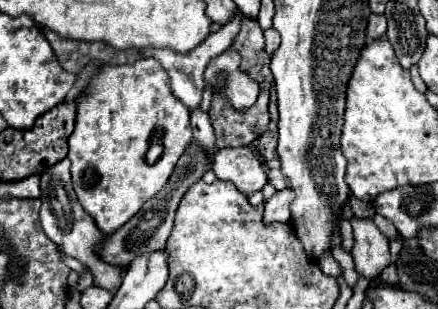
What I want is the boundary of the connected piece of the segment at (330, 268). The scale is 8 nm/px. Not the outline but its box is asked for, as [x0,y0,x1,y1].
[318,252,342,276]

